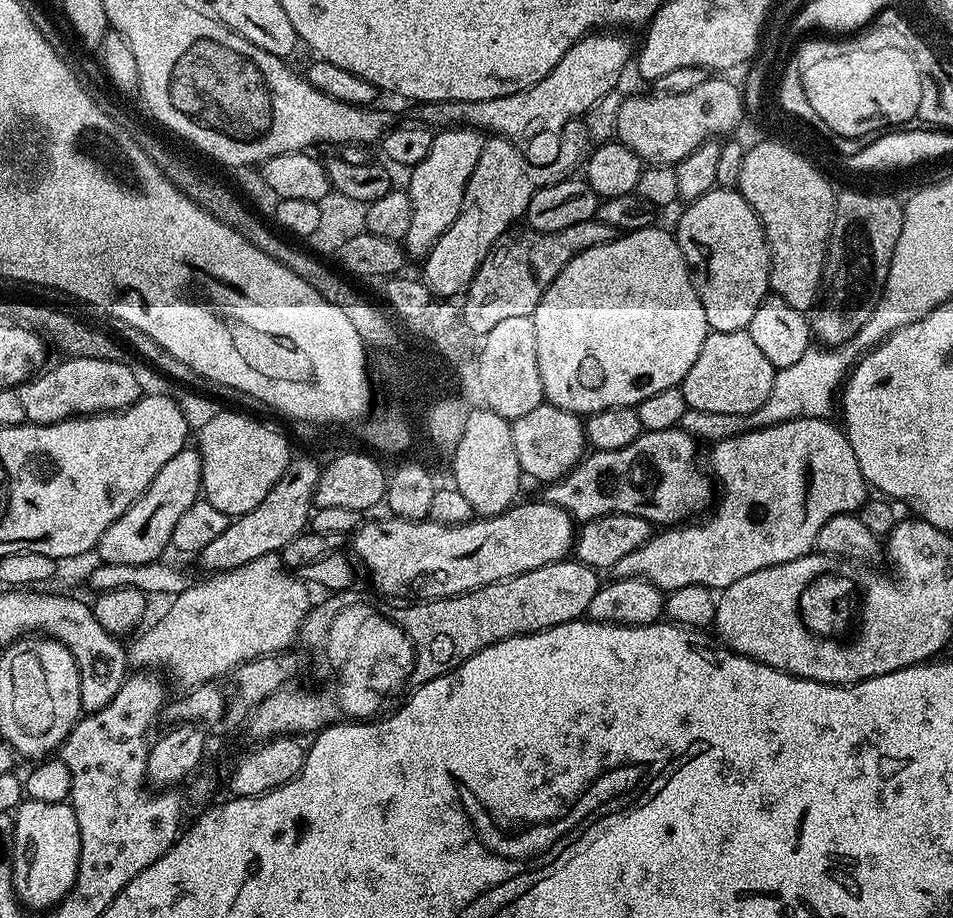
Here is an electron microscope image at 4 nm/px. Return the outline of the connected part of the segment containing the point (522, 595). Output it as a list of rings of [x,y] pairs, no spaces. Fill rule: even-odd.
[[[565,558],[538,566],[538,570],[519,572],[509,580],[499,580],[475,588],[473,592],[463,592],[460,596],[409,603],[409,608],[398,613],[398,619],[404,640],[414,642],[416,688],[454,670],[475,652],[494,642],[534,634],[581,619],[587,613],[594,594],[602,587],[602,580],[596,576],[599,576],[597,569],[589,564]]]

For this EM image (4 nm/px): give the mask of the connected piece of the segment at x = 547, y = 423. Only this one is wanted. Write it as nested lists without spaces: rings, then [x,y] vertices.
[[[550,403],[534,406],[522,418],[511,421],[514,451],[518,454],[518,466],[525,477],[541,480],[547,486],[560,480],[586,455],[584,420],[570,410],[562,410]]]

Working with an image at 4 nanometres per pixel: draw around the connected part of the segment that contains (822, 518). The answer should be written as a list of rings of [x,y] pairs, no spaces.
[[[798,418],[715,441],[711,445],[711,475],[718,485],[718,499],[710,515],[704,518],[709,520],[701,519],[657,531],[642,546],[638,546],[638,550],[630,550],[626,558],[620,559],[611,568],[611,575],[618,580],[642,578],[658,586],[665,594],[691,584],[723,590],[738,582],[738,578],[754,574],[754,570],[807,556],[815,549],[818,530],[822,530],[830,518],[843,512],[859,513],[870,496],[870,485],[864,480],[858,458],[854,458],[854,450],[844,435],[843,427],[836,425],[835,428],[832,422],[828,418]]]

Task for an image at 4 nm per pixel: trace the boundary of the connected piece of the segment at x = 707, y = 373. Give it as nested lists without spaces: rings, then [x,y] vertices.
[[[747,330],[743,332],[709,331],[694,366],[686,374],[683,382],[684,397],[689,408],[706,410],[710,414],[738,414],[749,416],[766,402],[770,386],[774,382],[777,369],[758,350],[754,338]]]

